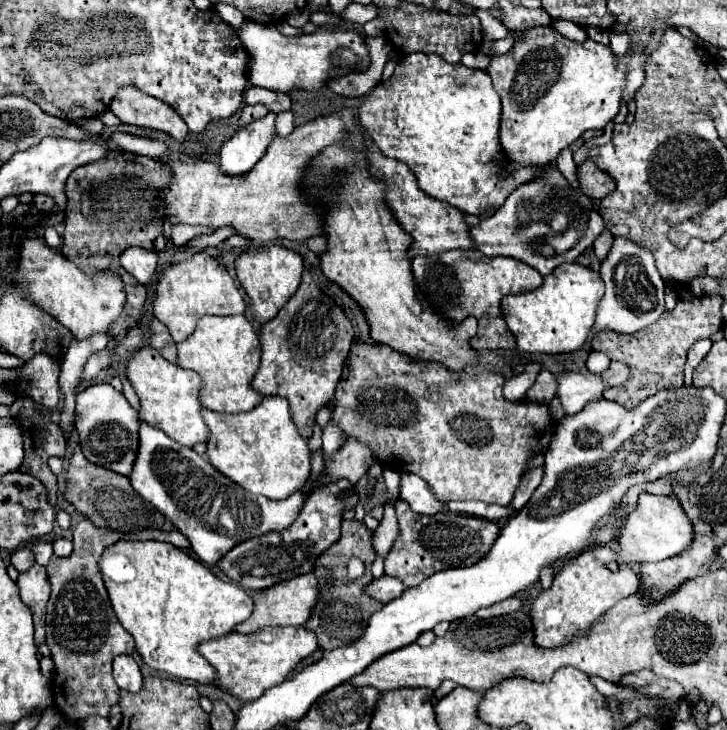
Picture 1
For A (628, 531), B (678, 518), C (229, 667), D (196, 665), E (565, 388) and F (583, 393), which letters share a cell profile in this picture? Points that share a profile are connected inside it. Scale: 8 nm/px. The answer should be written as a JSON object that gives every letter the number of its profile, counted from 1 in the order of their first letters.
{"A":1,"B":1,"C":2,"D":3,"E":4,"F":4}

